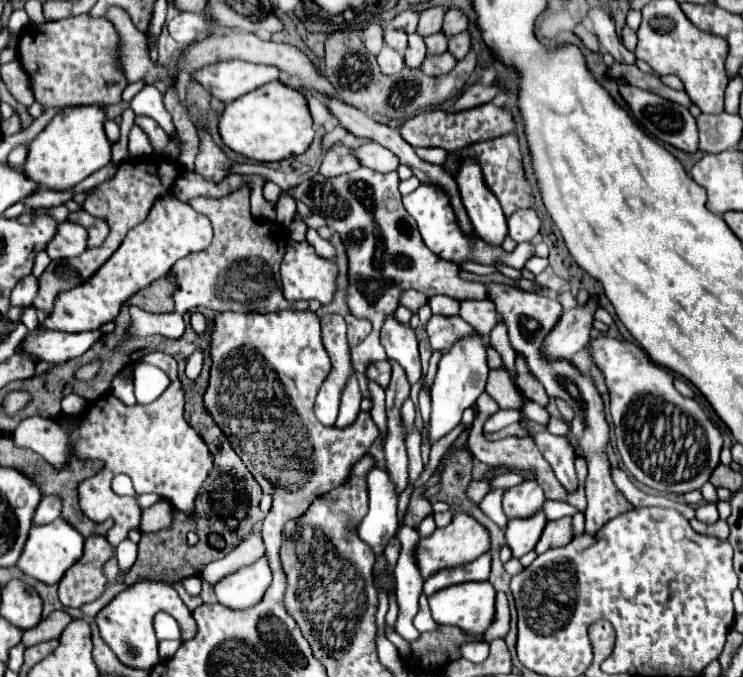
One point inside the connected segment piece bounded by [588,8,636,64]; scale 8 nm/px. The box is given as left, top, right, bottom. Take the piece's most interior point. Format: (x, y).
(603, 26)

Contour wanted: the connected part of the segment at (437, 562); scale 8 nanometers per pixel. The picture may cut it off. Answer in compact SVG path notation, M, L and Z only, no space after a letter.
M454 512L454 518L448 526L436 528L436 532L430 538L420 538L420 546L416 550L416 562L418 562L422 578L428 578L434 570L462 566L466 562L472 562L480 554L484 554L488 548L490 548L488 530L476 518L462 512Z

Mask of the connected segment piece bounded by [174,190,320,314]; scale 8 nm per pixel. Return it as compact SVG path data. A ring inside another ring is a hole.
M236 190L236 194L228 194L228 198L194 198L190 206L208 216L214 238L206 250L192 252L174 266L174 272L178 274L178 292L174 302L180 314L190 312L192 308L212 308L216 312L316 312L320 308L316 300L290 302L282 296L280 262L286 250L288 232L278 222L256 222L252 218L248 190Z

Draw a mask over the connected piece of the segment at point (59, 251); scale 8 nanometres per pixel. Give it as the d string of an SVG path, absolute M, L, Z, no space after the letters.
M62 222L58 226L56 236L48 244L46 254L52 260L62 260L62 258L78 256L84 250L86 250L86 230L82 226L76 226L76 224L70 224L70 222Z

